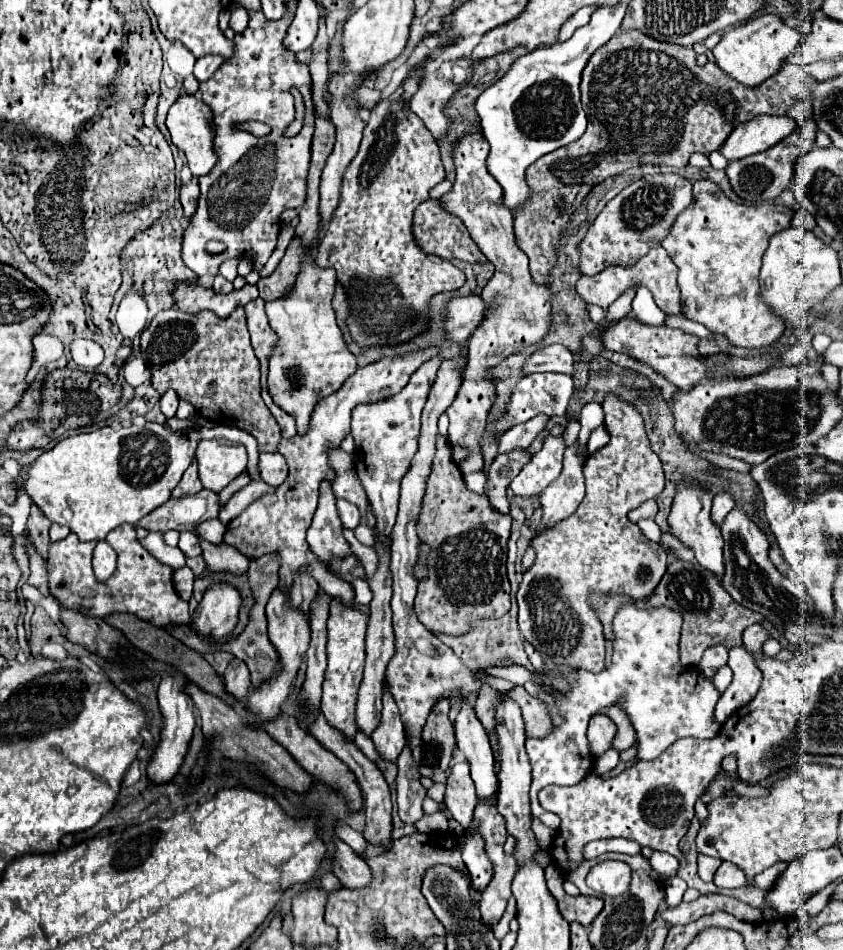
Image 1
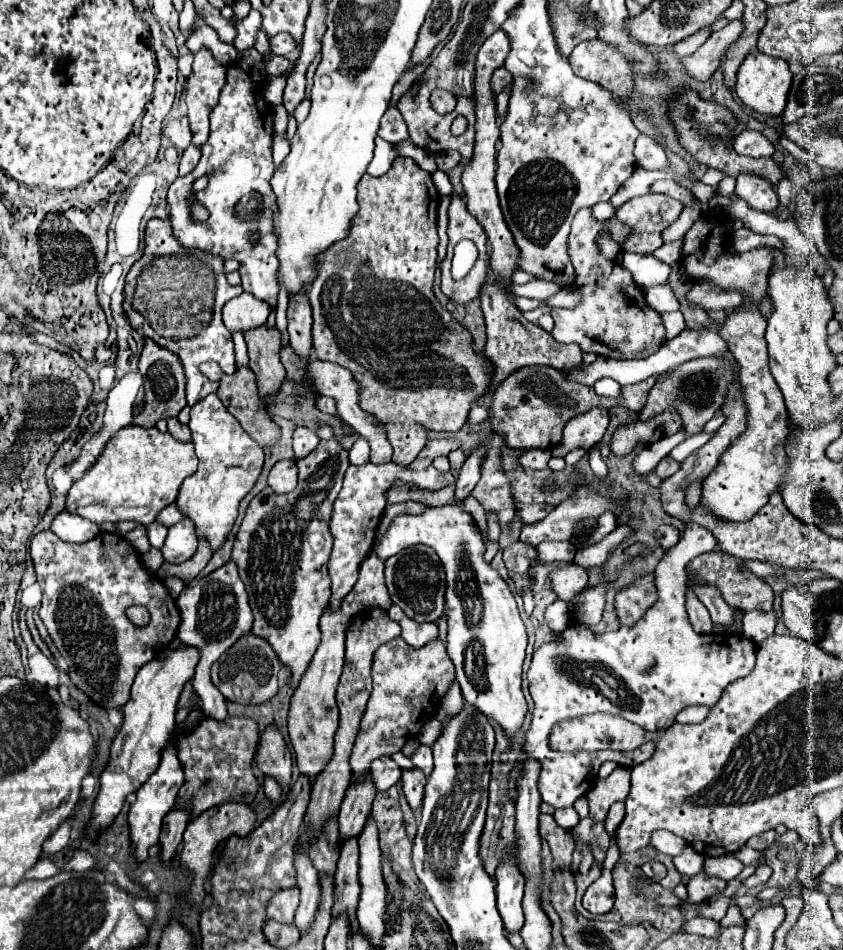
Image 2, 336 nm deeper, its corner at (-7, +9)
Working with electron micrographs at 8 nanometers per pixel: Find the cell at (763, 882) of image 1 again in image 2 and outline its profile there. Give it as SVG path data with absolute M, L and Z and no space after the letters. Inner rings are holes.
M742 846L740 850L734 852L734 856L744 862L746 866L764 866L766 864L766 858L760 850L754 850L754 848L748 848L748 846Z

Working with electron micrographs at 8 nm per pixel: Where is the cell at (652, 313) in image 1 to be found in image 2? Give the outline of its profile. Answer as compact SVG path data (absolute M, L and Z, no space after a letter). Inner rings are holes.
M624 252L622 266L626 270L630 270L632 278L636 278L636 284L640 284L642 290L648 290L652 286L664 286L664 284L668 284L668 276L672 272L672 266L662 264L652 254L638 256L638 254Z

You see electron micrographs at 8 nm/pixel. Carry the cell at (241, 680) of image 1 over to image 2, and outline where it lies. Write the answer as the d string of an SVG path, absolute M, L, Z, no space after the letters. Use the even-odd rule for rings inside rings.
M172 808L162 824L162 834L160 834L160 848L162 848L162 858L170 860L182 842L182 832L186 830L186 824L190 820L188 808Z

